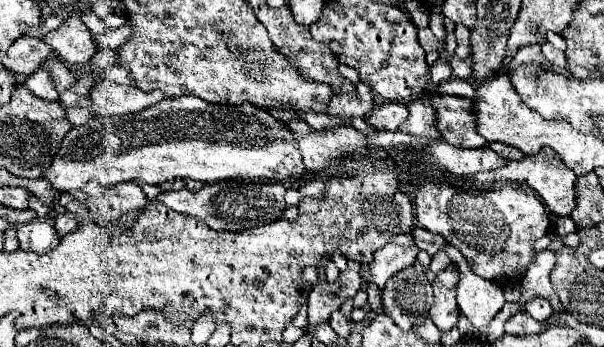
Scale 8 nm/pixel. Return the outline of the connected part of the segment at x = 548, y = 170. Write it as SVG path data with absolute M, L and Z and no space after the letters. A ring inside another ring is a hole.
M541 149L541 153L523 157L523 161L509 161L505 167L497 169L497 171L475 175L473 181L481 183L481 185L493 185L497 181L513 181L519 185L527 185L543 199L545 207L555 217L571 215L571 211L575 209L575 181L577 181L577 177L573 171L569 171L563 165L563 161L557 157L557 153L553 153L553 149Z

